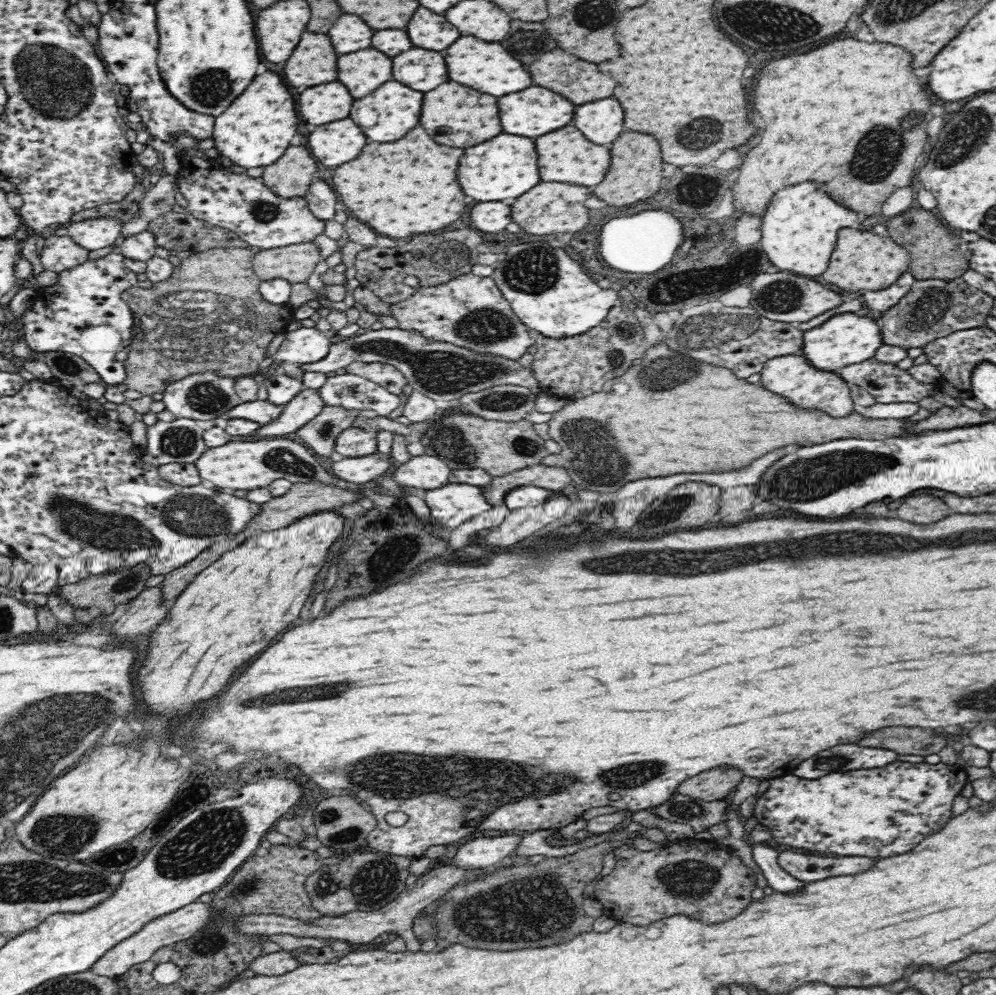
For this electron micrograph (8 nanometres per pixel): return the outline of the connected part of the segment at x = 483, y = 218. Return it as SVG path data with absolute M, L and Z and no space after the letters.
M480 202L472 208L472 222L482 232L498 234L512 222L510 206L502 202Z

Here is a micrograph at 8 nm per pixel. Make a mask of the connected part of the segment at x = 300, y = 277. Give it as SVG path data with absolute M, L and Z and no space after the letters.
M314 242L279 247L278 249L262 250L254 255L252 268L261 281L272 278L284 278L291 283L307 282L312 279L311 274L316 264L323 260L320 249Z

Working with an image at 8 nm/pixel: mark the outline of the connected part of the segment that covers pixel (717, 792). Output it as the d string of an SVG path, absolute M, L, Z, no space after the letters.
M734 768L706 770L694 778L688 778L682 786L678 786L677 793L705 802L723 801L737 788L744 776Z

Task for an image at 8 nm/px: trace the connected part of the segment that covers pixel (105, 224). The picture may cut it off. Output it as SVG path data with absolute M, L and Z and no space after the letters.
M100 216L82 222L70 222L66 232L78 245L93 251L114 245L122 234L123 224L117 218Z

